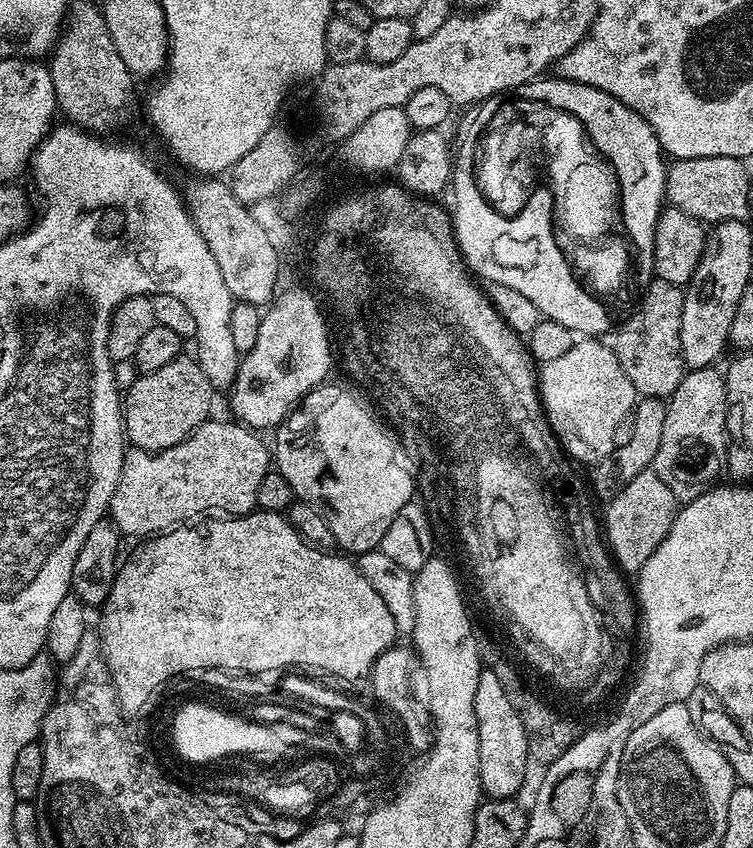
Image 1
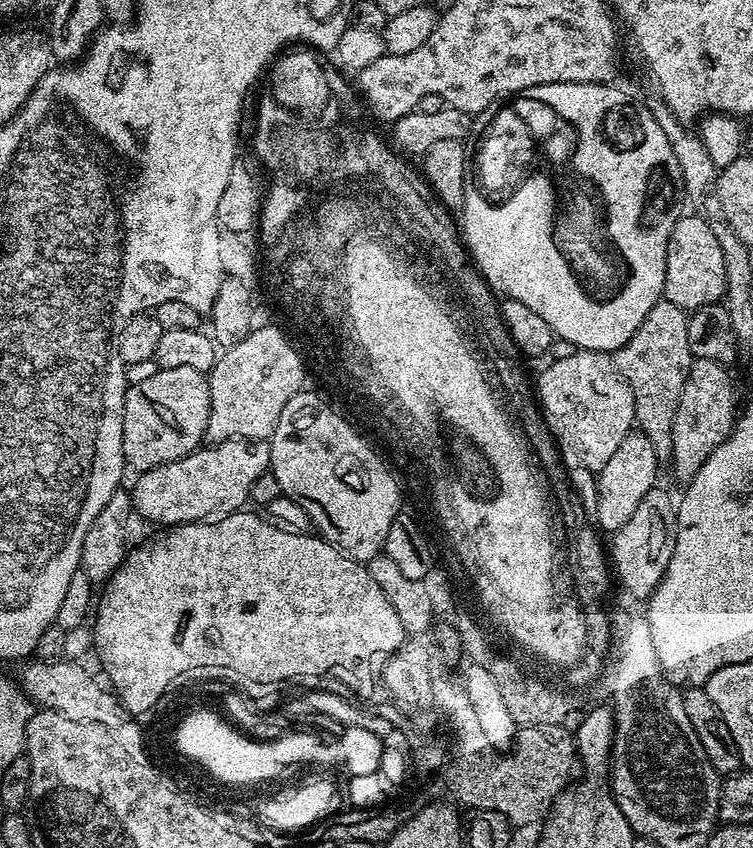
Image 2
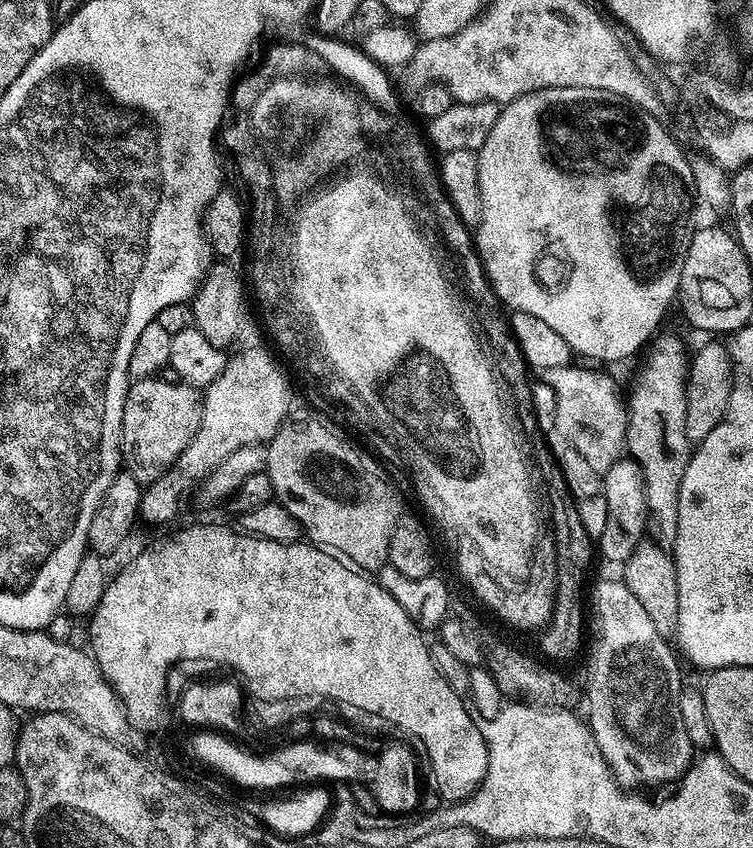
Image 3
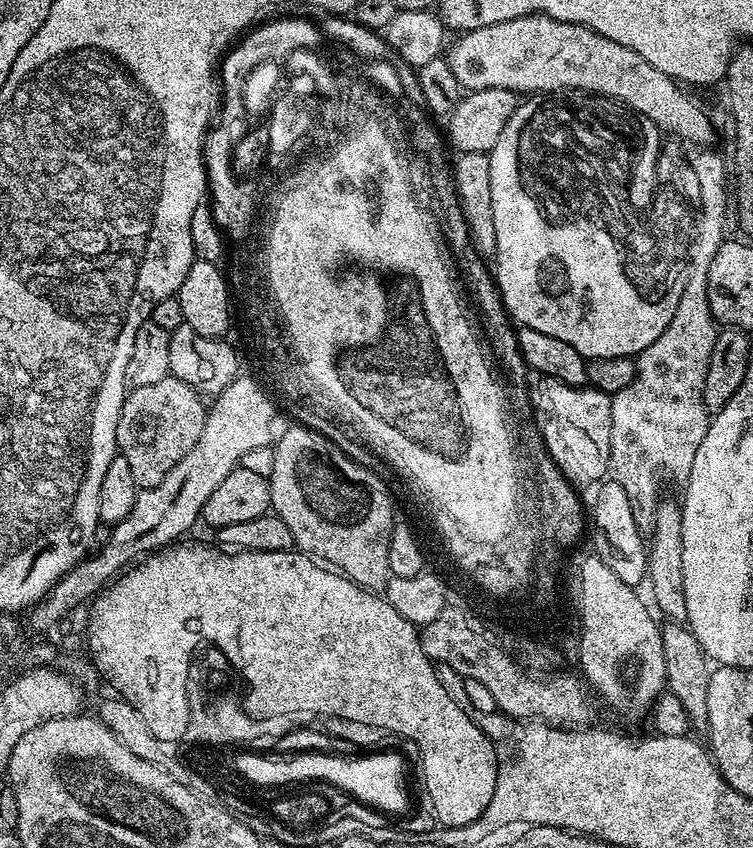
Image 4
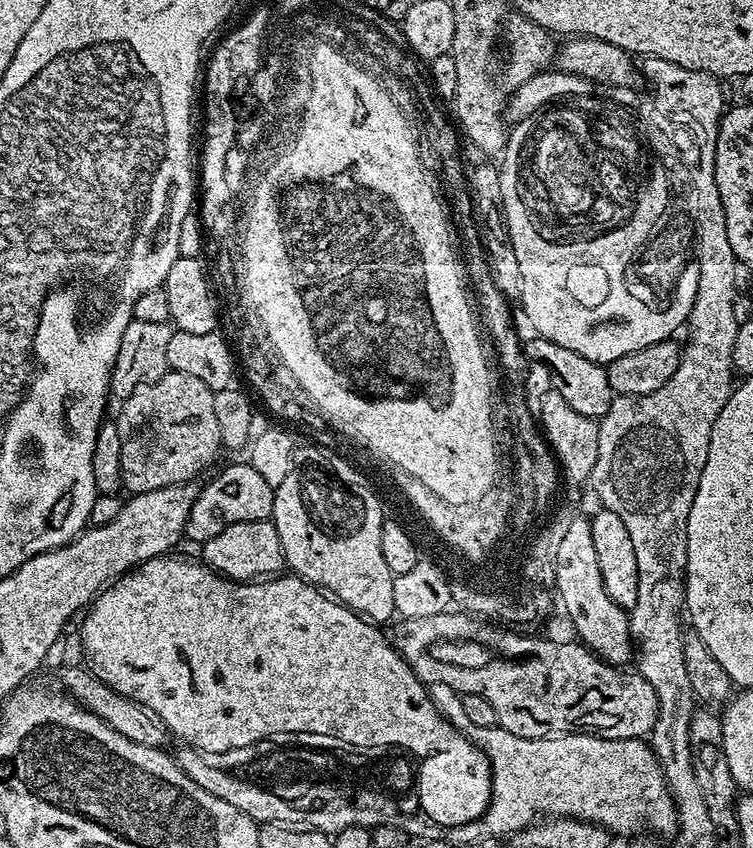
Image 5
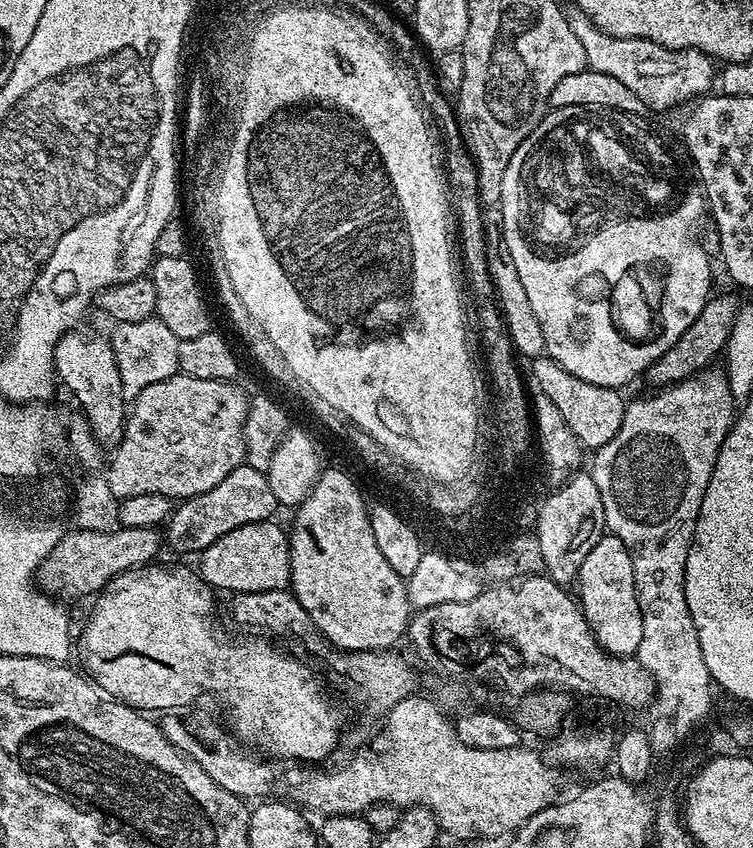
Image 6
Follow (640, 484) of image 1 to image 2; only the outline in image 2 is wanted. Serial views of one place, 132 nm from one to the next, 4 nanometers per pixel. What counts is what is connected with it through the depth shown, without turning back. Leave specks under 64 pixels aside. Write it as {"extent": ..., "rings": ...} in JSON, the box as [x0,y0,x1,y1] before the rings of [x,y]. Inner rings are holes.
{"extent":[610,486,677,599],"rings":[[[657,486],[649,490],[638,502],[634,514],[611,537],[610,564],[614,569],[615,579],[630,595],[647,599],[656,591],[660,581],[664,579],[664,571],[668,568],[670,558],[674,554],[676,541],[676,510],[677,505]]]}

